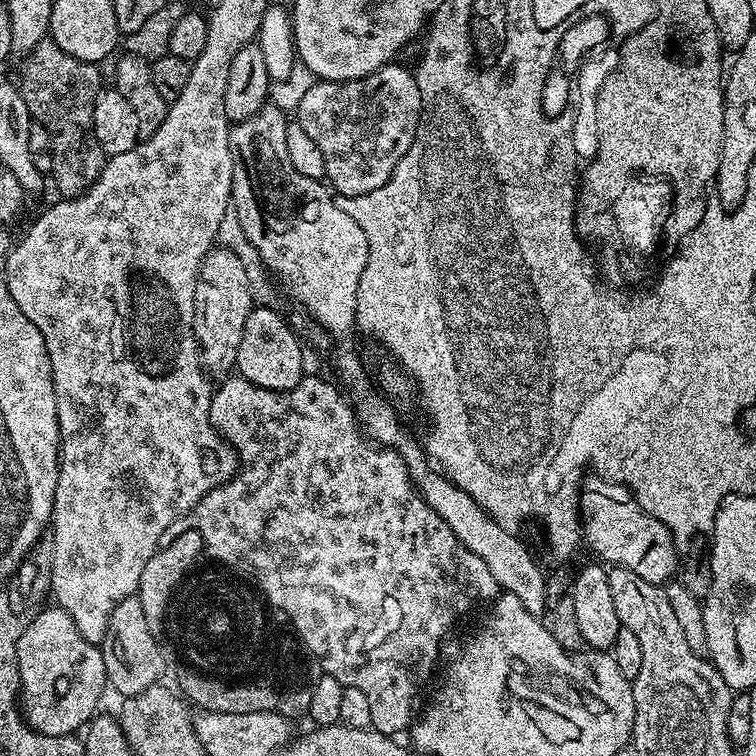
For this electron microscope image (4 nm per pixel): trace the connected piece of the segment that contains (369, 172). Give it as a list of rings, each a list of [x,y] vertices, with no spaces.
[[[400,62],[383,64],[369,76],[357,80],[316,80],[312,83],[294,111],[294,120],[317,143],[318,150],[322,150],[322,162],[326,162],[324,174],[327,183],[340,196],[370,194],[370,190],[378,190],[378,186],[385,184],[394,174],[398,158],[402,158],[402,154],[410,149],[412,129],[419,108],[418,92],[415,71],[411,67],[403,68]]]

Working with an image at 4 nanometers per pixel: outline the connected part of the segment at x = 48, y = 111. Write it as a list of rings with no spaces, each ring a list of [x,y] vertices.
[[[45,38],[42,42],[38,42],[38,46],[34,46],[32,52],[27,53],[24,64],[24,69],[21,70],[20,76],[18,75],[18,87],[22,98],[26,102],[26,106],[30,110],[33,121],[40,124],[46,130],[46,134],[50,134],[50,150],[52,151],[52,170],[50,173],[50,180],[56,183],[56,188],[61,193],[59,194],[64,198],[71,198],[73,196],[80,196],[88,187],[94,183],[102,174],[104,169],[104,162],[106,153],[101,137],[96,135],[94,130],[94,110],[96,109],[96,100],[102,95],[102,88],[100,88],[100,68],[90,62],[82,62],[82,58],[74,58],[74,54],[66,54],[66,50],[62,50],[62,46],[58,46],[51,38]]]

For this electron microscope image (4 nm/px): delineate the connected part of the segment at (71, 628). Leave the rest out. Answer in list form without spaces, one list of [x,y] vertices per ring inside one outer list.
[[[44,606],[35,613],[32,621],[24,624],[18,638],[18,674],[20,675],[20,699],[24,705],[22,715],[36,732],[47,736],[71,736],[79,733],[93,716],[97,715],[100,699],[108,684],[108,675],[104,665],[104,653],[97,645],[86,642],[78,634],[78,626],[66,610],[59,606]]]

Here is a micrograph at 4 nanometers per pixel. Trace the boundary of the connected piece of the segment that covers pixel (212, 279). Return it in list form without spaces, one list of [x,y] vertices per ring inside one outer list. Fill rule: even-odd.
[[[219,246],[211,248],[200,264],[200,273],[196,275],[192,323],[205,372],[228,374],[235,369],[238,350],[242,346],[242,330],[246,330],[246,318],[253,307],[250,278],[246,278],[246,270],[238,254]]]

